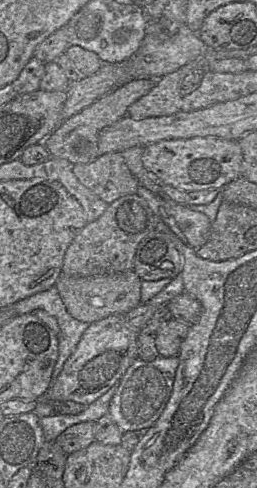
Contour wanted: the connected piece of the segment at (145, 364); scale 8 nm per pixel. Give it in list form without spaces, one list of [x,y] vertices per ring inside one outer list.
[[[159,355],[153,361],[137,358],[131,364],[119,382],[107,413],[123,433],[147,430],[160,418],[171,397],[179,363],[179,355]]]

